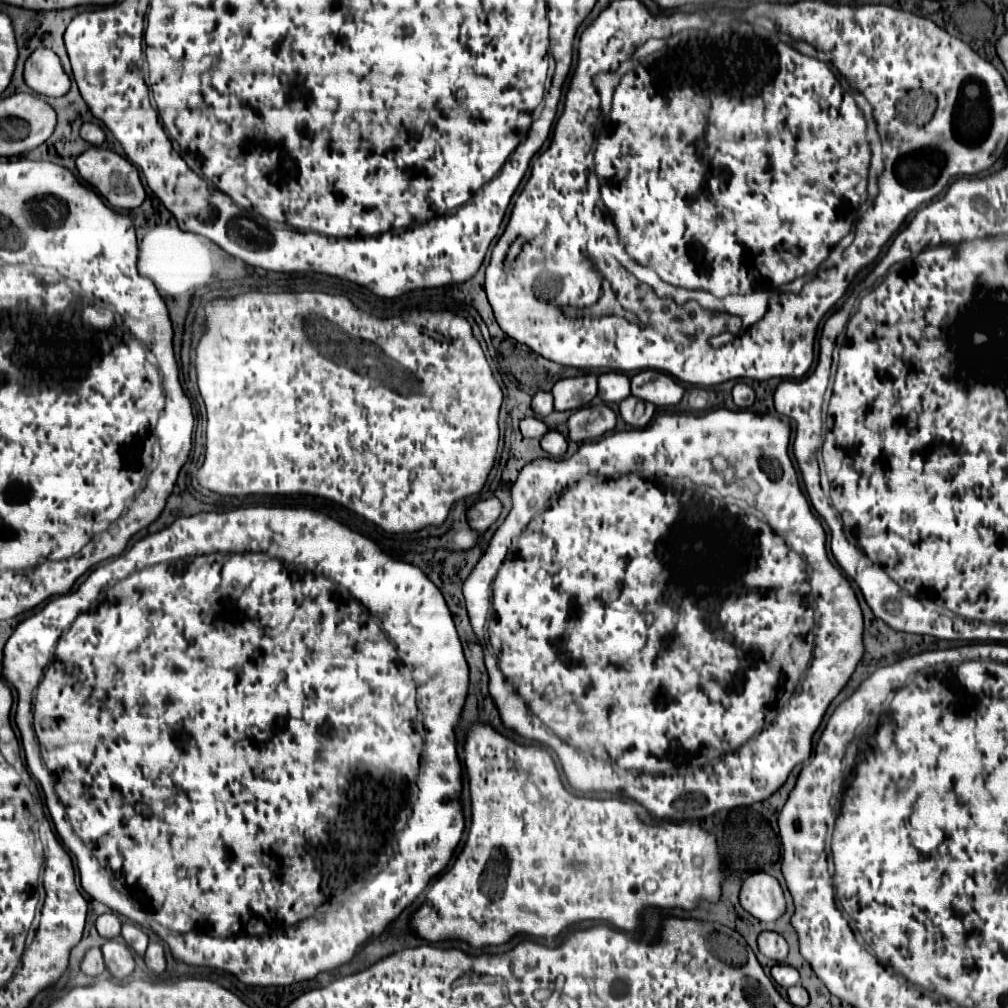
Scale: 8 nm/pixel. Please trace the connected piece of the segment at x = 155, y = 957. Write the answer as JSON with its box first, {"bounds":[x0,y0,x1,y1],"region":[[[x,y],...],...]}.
{"bounds":[144,942,166,972],"region":[[[152,942],[152,944],[148,946],[144,960],[146,960],[146,966],[148,966],[152,972],[164,972],[164,968],[166,968],[164,948],[162,948],[160,944],[156,944],[156,942]]]}

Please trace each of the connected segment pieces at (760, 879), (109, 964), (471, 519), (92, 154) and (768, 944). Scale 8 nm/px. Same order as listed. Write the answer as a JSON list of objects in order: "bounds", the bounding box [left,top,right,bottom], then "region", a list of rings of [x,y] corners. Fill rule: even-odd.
[{"bounds":[740,872,786,922],"region":[[[766,872],[748,876],[742,884],[740,904],[760,922],[776,922],[786,912],[786,898],[780,882]]]},{"bounds":[102,940,134,980],"region":[[[108,940],[102,946],[102,954],[104,954],[104,962],[108,972],[116,978],[116,980],[124,980],[126,976],[132,974],[134,970],[134,956],[130,952],[130,948],[122,942],[116,940]]]},{"bounds":[468,496,502,532],"region":[[[496,496],[480,500],[480,502],[476,502],[470,508],[470,512],[468,512],[468,524],[470,524],[472,530],[486,532],[498,520],[500,512],[502,512],[502,502]]]},{"bounds":[76,146,146,210],"region":[[[90,146],[86,152],[82,152],[78,158],[76,158],[76,168],[80,172],[80,176],[90,184],[90,186],[96,186],[96,190],[110,202],[110,206],[114,208],[126,208],[126,210],[132,210],[136,206],[140,206],[146,198],[146,192],[142,188],[142,182],[140,182],[140,176],[138,176],[138,170],[132,162],[128,162],[126,158],[122,158],[120,154],[112,152],[112,150],[106,150],[106,148],[96,148],[96,146]]]},{"bounds":[758,932,788,962],"region":[[[762,932],[758,936],[758,948],[764,956],[776,960],[776,962],[784,962],[788,956],[788,944],[786,940],[776,934],[776,932]]]}]

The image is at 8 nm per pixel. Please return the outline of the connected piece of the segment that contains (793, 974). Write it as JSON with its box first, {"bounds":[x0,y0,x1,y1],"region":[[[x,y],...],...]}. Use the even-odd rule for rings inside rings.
{"bounds":[772,964,800,988],"region":[[[776,964],[776,966],[772,968],[772,978],[774,978],[780,986],[784,986],[784,988],[790,988],[790,986],[800,984],[800,974],[798,974],[798,970],[792,968],[792,966],[788,966],[788,964]]]}

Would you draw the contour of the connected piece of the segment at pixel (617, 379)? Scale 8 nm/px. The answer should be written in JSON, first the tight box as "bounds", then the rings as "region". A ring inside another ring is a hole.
{"bounds":[598,372,630,404],"region":[[[606,372],[598,376],[598,398],[606,404],[622,402],[630,396],[630,380],[620,372]]]}

